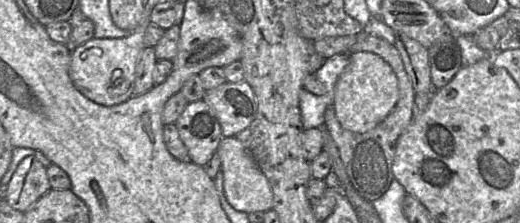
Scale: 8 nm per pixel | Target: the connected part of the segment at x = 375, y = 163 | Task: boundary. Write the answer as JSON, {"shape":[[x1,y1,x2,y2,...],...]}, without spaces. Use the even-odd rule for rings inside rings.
{"shape":[[362,30,357,36,356,43,349,49,349,54,357,52,371,52,383,58,393,69,397,76,399,98,390,114,375,128,366,133,356,133,344,129,338,121,334,106,325,111,325,130,334,140,340,158,344,164,347,175,354,189,360,196,373,202,379,199,389,188,394,179,392,164,399,137,413,120,413,103,415,90,404,68,402,58,397,48,385,39,369,35]]}

